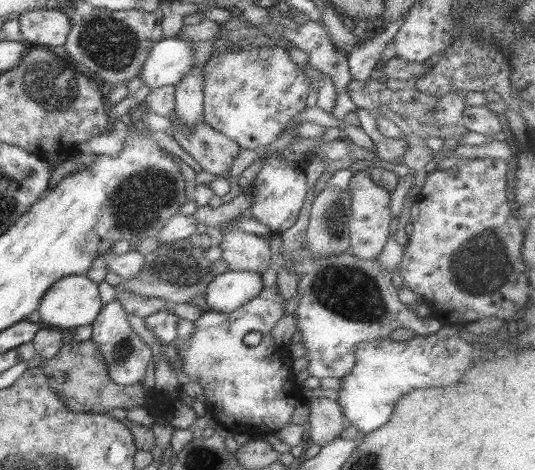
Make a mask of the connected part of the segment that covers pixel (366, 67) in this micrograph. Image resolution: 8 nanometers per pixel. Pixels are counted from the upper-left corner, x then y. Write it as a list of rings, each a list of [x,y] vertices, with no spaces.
[[[403,17],[378,28],[377,33],[369,40],[362,39],[356,47],[352,48],[352,52],[347,55],[350,79],[354,79],[354,81],[369,79],[374,66],[381,65],[379,60],[384,47],[388,41],[390,42],[393,39],[402,21]]]

